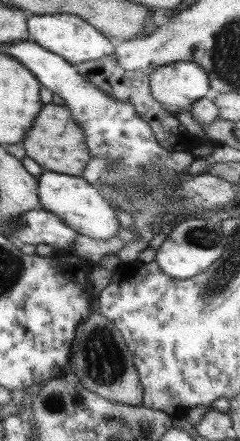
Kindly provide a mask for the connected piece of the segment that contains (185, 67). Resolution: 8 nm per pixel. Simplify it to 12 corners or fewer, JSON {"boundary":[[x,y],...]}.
{"boundary":[[189,61],[148,75],[150,94],[167,114],[189,112],[209,89]]}

